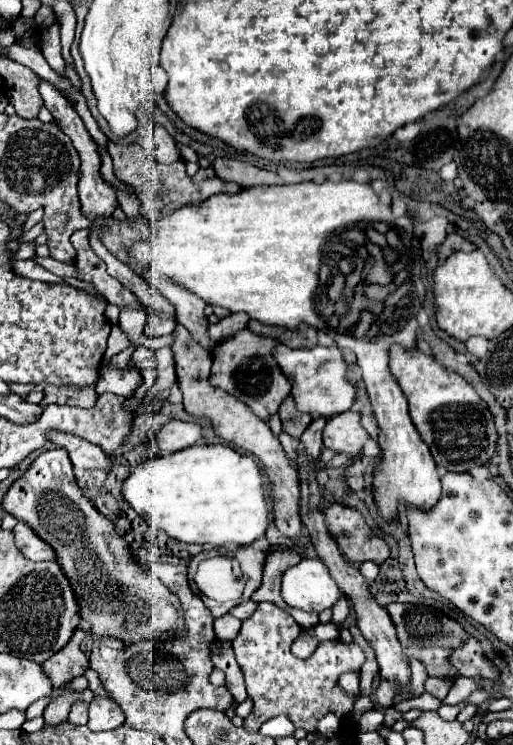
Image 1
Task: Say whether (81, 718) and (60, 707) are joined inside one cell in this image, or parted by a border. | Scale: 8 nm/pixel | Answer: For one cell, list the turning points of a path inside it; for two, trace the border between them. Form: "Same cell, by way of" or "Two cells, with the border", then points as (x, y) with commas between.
Two cells, with the border (68, 722), (68, 715), (70, 714), (70, 709), (72, 708), (72, 705), (74, 705), (74, 703), (81, 701), (89, 704)

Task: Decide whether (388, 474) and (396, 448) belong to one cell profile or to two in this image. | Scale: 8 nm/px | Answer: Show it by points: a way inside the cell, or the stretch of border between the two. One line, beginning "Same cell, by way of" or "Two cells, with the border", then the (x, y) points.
Same cell, by way of (388, 464)

